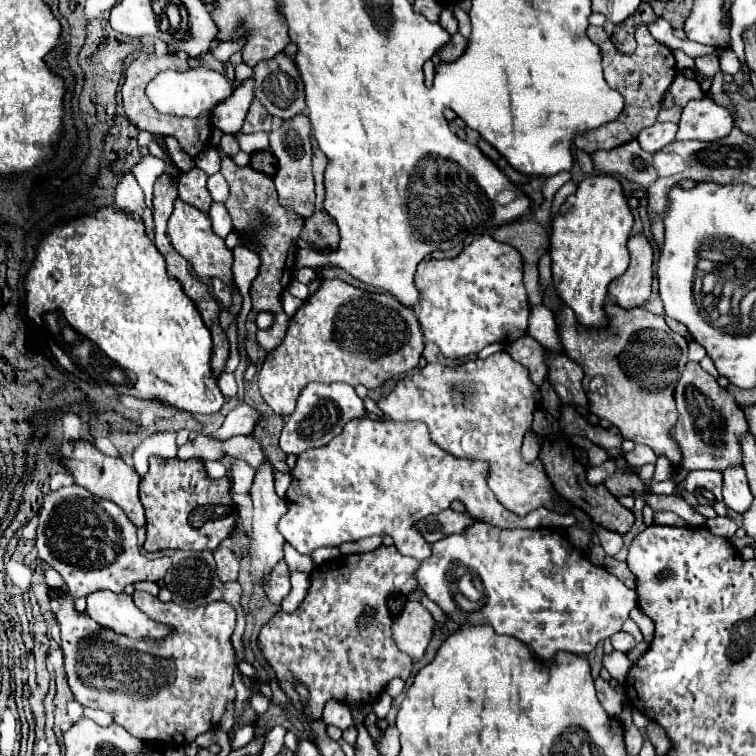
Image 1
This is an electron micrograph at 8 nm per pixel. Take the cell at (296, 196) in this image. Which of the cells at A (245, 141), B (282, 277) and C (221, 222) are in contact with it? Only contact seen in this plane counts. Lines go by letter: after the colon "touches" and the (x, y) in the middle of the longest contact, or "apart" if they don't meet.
A: touches (269, 141)
B: touches (281, 204)
C: apart

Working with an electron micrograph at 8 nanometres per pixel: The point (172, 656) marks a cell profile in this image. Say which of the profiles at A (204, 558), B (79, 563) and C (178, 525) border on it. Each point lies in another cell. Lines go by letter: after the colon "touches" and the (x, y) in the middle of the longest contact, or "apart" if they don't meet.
A: touches (212, 602)
B: touches (70, 592)
C: apart

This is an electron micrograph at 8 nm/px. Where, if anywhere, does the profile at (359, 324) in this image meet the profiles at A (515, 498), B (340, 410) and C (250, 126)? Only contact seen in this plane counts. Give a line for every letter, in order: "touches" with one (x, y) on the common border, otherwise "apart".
A: touches (407, 372)
B: touches (318, 382)
C: apart

